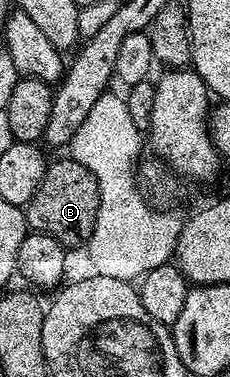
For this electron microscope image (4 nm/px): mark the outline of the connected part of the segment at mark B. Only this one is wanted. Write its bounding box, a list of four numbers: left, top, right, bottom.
[25,155,99,247]

